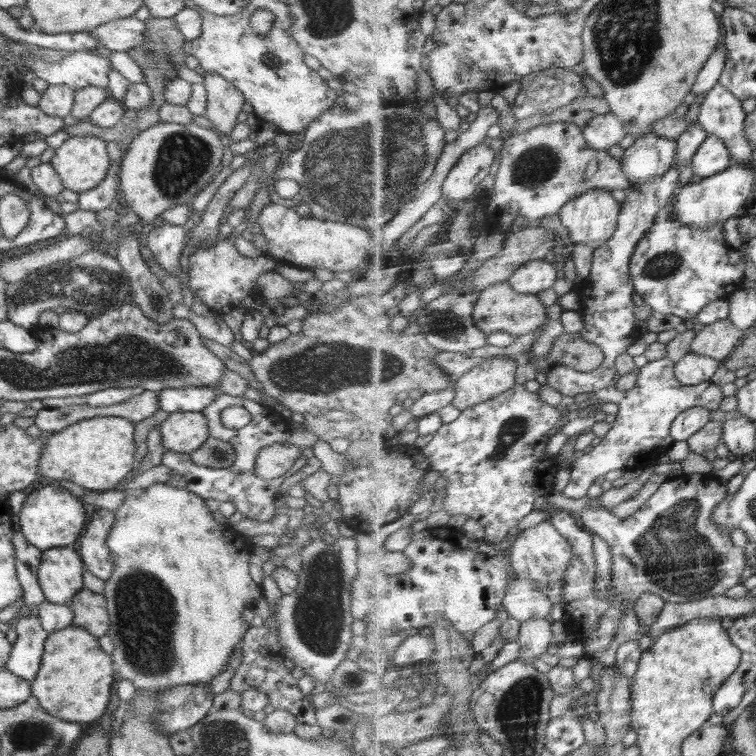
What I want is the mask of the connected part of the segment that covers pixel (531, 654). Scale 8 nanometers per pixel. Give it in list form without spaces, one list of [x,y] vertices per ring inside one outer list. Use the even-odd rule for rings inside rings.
[[[531,618],[522,622],[520,627],[519,643],[522,645],[521,658],[531,664],[534,658],[549,652],[554,634],[552,634],[551,618]]]

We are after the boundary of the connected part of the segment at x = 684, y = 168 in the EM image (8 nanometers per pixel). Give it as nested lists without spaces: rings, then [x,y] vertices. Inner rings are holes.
[[[696,121],[677,140],[679,142],[678,159],[682,185],[687,185],[699,179],[693,165],[693,160],[709,136],[709,132],[702,126],[702,123]]]

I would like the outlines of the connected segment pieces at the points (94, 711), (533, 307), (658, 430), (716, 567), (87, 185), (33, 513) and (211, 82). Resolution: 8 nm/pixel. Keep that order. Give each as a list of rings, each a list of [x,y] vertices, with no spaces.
[[[74,626],[49,633],[41,659],[40,671],[29,685],[31,694],[48,714],[80,724],[89,724],[104,714],[114,682],[114,670],[110,656],[100,650],[100,643],[93,634]]]
[[[503,282],[481,292],[481,300],[477,302],[474,318],[477,325],[487,334],[507,332],[513,336],[521,337],[544,326],[549,320],[549,311],[540,295],[522,294],[510,282]]]
[[[670,357],[657,361],[649,361],[647,365],[641,368],[641,375],[640,378],[638,378],[639,381],[636,388],[630,391],[620,391],[618,388],[611,387],[598,393],[580,394],[580,396],[575,397],[576,403],[579,404],[596,397],[602,404],[616,403],[619,405],[620,410],[617,420],[609,433],[601,441],[595,442],[594,450],[576,460],[572,465],[571,482],[563,490],[565,496],[570,498],[586,498],[588,490],[596,483],[602,482],[602,479],[608,472],[615,470],[644,471],[646,467],[659,463],[660,458],[666,456],[666,454],[672,450],[672,445],[675,443],[673,434],[671,433],[674,422],[677,421],[683,413],[686,413],[686,410],[698,408],[698,406],[704,406],[704,408],[708,408],[710,411],[721,408],[725,397],[719,384],[708,381],[697,385],[686,385],[678,380],[677,374],[675,373],[675,365],[675,360]]]
[[[714,471],[709,474],[684,474],[670,477],[652,495],[639,511],[627,519],[622,519],[601,505],[584,509],[579,519],[586,529],[600,535],[612,547],[614,552],[613,584],[619,592],[615,601],[601,618],[598,628],[589,636],[588,656],[610,650],[617,634],[621,632],[623,618],[629,606],[637,604],[643,594],[653,592],[665,598],[667,602],[687,603],[726,595],[730,589],[742,584],[742,574],[746,570],[746,548],[734,546],[730,533],[722,531],[714,521],[714,511],[728,497],[728,482],[718,479]]]
[[[73,136],[55,150],[50,164],[65,188],[80,194],[96,188],[106,178],[111,160],[103,138]]]
[[[46,485],[27,495],[17,515],[17,530],[25,540],[40,550],[58,547],[76,547],[86,524],[83,502],[61,486]]]
[[[205,71],[202,83],[207,90],[205,117],[214,124],[218,134],[230,135],[234,126],[240,122],[238,115],[242,112],[242,106],[244,106],[245,103],[244,95],[221,74]]]

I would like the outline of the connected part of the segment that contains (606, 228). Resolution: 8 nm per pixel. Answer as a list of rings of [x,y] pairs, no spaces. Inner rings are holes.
[[[589,190],[574,198],[560,212],[561,222],[570,232],[574,244],[590,245],[594,249],[605,245],[617,232],[623,204],[614,198],[614,192],[609,190]]]

